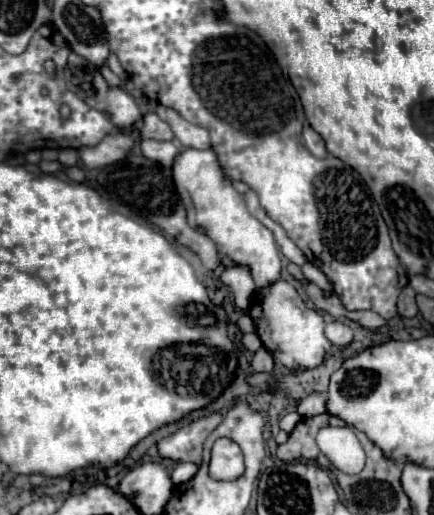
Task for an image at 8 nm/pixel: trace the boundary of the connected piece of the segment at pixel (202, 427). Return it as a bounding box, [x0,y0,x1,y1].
[158,412,222,462]

